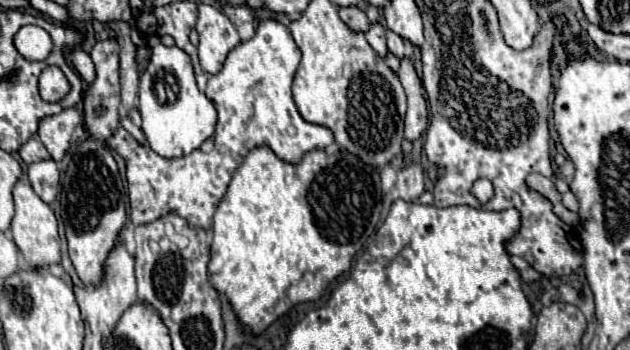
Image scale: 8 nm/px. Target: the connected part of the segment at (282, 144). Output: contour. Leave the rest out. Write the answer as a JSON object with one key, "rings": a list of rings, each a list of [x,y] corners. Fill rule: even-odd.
{"rings":[[[262,20],[256,36],[238,44],[238,48],[228,54],[224,68],[208,80],[206,96],[218,112],[214,148],[210,152],[194,150],[188,156],[166,160],[148,146],[138,144],[132,134],[120,126],[106,144],[126,160],[131,222],[136,226],[148,224],[166,212],[176,212],[190,224],[208,230],[234,170],[252,148],[268,146],[280,160],[298,164],[306,152],[330,146],[334,142],[332,132],[306,122],[292,100],[292,83],[299,64],[300,48],[288,28],[276,20]]]}

